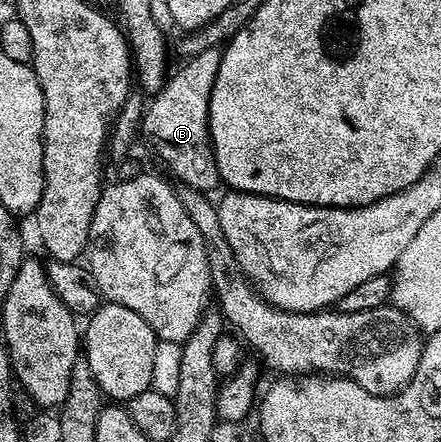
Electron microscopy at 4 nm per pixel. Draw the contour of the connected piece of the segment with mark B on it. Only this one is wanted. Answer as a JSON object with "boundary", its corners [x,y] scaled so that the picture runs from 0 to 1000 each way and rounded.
{"boundary":[[[481,109],[426,129],[413,143],[420,147],[401,165],[395,161],[363,206],[331,233],[317,276],[327,312],[347,317],[349,339],[388,380],[390,405],[404,419],[467,439],[481,437],[481,425],[497,416],[483,324],[474,319],[474,233],[488,167],[497,167],[501,120],[501,109]]]}

